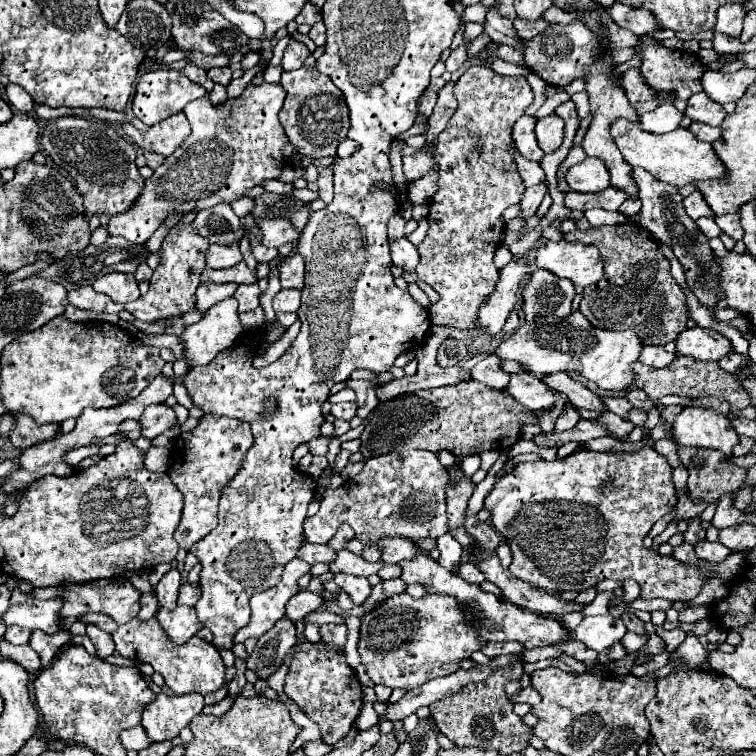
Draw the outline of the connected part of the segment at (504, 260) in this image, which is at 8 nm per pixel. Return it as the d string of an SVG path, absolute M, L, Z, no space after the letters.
M500 243L500 247L496 249L496 255L494 255L494 263L496 263L496 269L502 271L508 263L510 263L510 251L508 251L508 245L506 243Z

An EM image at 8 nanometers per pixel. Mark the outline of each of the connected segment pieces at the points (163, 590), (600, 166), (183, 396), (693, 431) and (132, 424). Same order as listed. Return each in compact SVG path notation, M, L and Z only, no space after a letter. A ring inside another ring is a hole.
M170 569L160 583L156 585L156 597L158 603L166 609L176 609L176 599L178 599L178 587L180 587L180 573L178 569Z
M588 157L582 163L570 167L566 181L570 189L578 193L600 193L610 185L608 169L604 167L604 163L600 163L600 159L594 157Z
M176 378L173 386L173 394L176 397L177 403L183 405L188 410L194 407L194 404L187 393L186 387L183 385L182 378Z
M684 407L674 421L672 433L684 447L708 447L732 455L732 447L738 443L730 419L710 409Z
M128 419L126 423L122 423L122 425L118 427L116 435L126 435L130 441L134 441L134 439L138 439L138 437L140 437L140 423L138 423L138 421Z

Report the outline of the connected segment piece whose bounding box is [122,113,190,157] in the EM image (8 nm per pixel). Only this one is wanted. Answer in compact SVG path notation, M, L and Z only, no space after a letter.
M174 113L172 117L148 127L146 131L138 131L130 123L124 123L122 131L124 131L126 137L132 137L132 141L140 149L168 157L190 135L190 125L188 125L188 119L182 113Z

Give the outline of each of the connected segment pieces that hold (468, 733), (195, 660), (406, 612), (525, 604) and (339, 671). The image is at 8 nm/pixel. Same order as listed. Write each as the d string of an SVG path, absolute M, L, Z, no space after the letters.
M522 663L512 667L498 667L498 671L492 671L486 681L462 687L458 693L432 703L430 713L436 721L436 727L458 747L472 745L482 749L496 749L500 755L524 751L528 747L532 729L524 725L522 719L512 711L512 703L504 693L504 683L512 679L518 681L522 673Z
M156 617L148 619L148 621L140 621L140 619L132 619L130 623L120 625L114 633L114 643L118 647L118 653L122 657L134 659L138 663L148 663L154 667L156 673L160 673L166 681L166 685L176 693L176 695L184 695L190 691L196 693L210 693L216 691L224 685L224 663L222 657L218 653L218 649L208 643L202 641L200 637L192 637L186 645L176 645L168 639L168 635L164 635L164 629L160 627L160 623L156 623Z
M400 593L364 615L358 651L362 663L366 665L368 677L374 683L384 683L390 689L416 689L432 677L454 673L460 667L462 659L470 659L470 655L474 651L480 651L484 645L486 643L480 639L480 629L476 627L476 621L468 619L464 605L452 595L426 593L420 599L412 599L408 593Z
M496 553L488 555L486 561L480 561L476 565L484 573L484 577L490 583L494 583L502 591L502 595L510 603L518 605L520 609L528 609L538 615L556 615L556 617L584 609L584 605L580 605L576 601L564 601L556 595L550 595L546 591L540 591L540 589L530 587L528 583L516 579L508 569L504 569L500 565L500 559Z
M322 625L320 639L330 643L328 651L308 651L304 655L304 667L290 667L284 683L284 693L296 701L304 713L320 725L322 741L326 745L336 745L352 729L360 709L362 709L362 685L356 679L356 671L346 663L342 647L346 643L346 625Z

